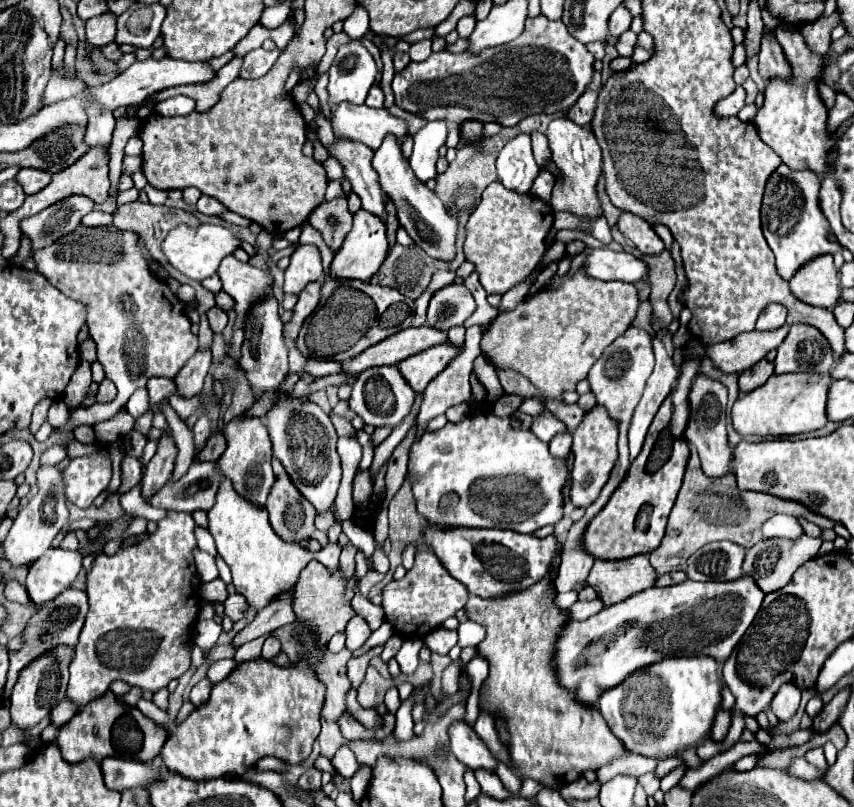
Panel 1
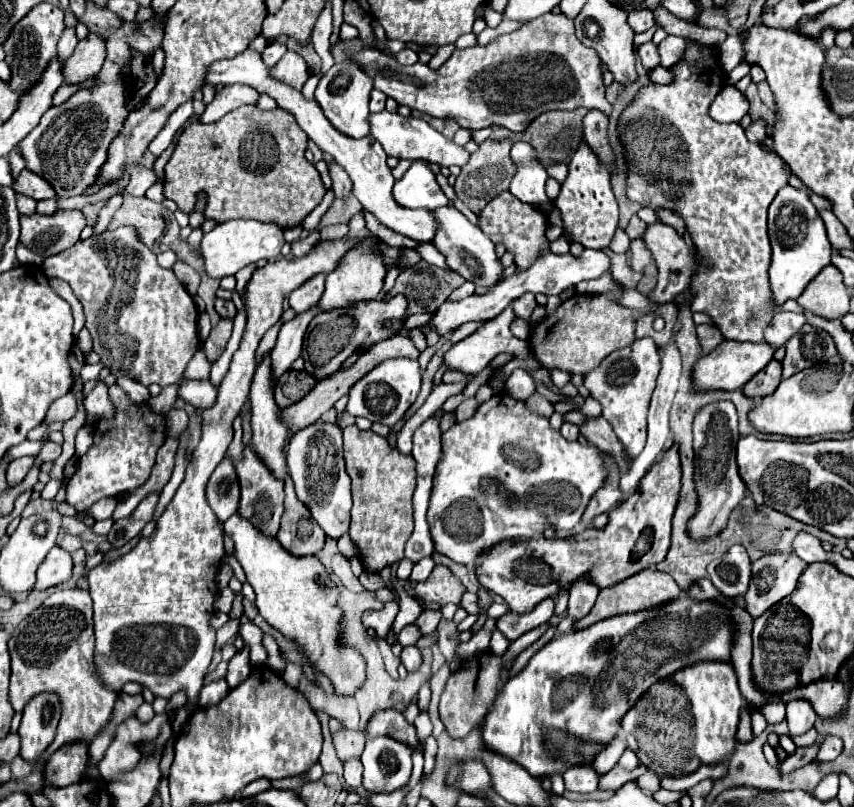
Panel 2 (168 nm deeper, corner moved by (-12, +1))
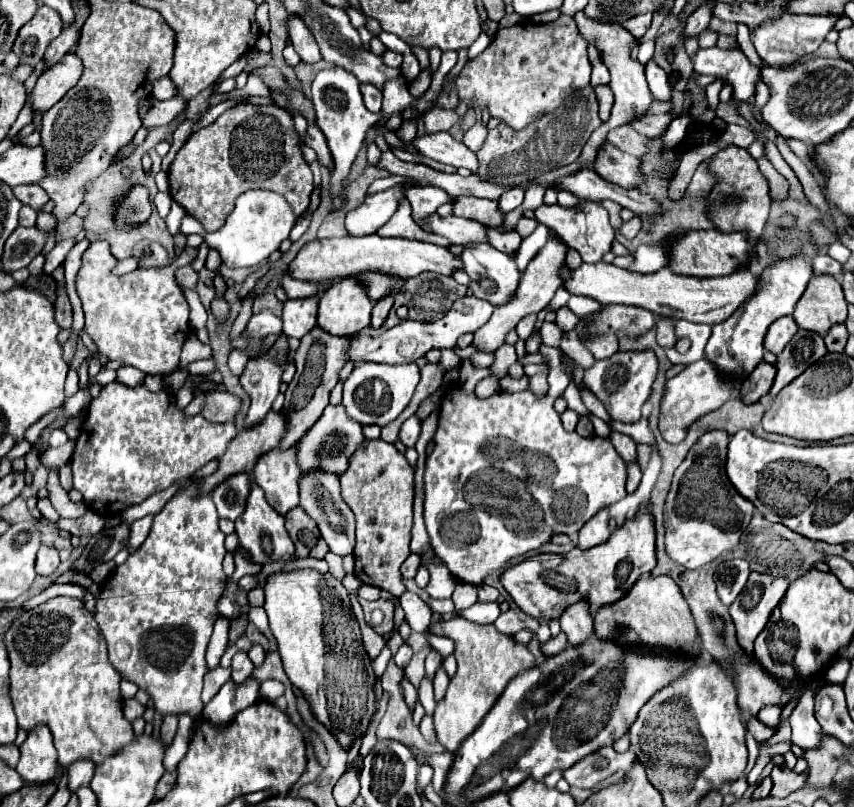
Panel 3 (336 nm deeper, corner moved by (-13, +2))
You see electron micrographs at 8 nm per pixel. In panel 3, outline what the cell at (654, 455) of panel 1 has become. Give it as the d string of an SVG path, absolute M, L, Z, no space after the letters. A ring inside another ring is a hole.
M638 514L634 520L626 522L622 528L614 530L610 540L602 546L590 548L586 552L572 548L566 554L540 554L528 558L502 574L502 584L514 598L518 608L536 620L556 620L562 612L578 602L586 600L590 604L590 614L594 616L602 606L614 604L636 584L642 574L652 572L656 566L654 552L654 524L650 514ZM562 574L566 578L554 578Z

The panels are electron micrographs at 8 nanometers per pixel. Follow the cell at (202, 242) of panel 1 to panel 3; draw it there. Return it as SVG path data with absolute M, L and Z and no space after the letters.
M248 190L236 198L236 206L228 214L224 226L206 236L204 242L216 248L222 256L222 262L230 268L258 266L260 262L268 260L274 250L280 248L280 244L288 238L290 230L294 228L296 220L298 216L292 212L290 204L282 194L270 190Z

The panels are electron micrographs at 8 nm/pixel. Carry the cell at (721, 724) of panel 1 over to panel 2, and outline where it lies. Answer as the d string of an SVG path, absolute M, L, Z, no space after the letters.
M741 711L741 719L739 719L739 729L737 729L737 741L745 743L753 739L753 731L751 731L751 717L749 711Z

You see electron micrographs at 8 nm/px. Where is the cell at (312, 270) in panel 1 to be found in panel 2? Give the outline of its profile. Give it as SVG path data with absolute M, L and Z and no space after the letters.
M319 273L311 279L307 279L307 283L303 283L301 287L293 289L293 293L289 295L289 305L295 309L295 313L307 311L309 307L313 307L313 303L317 303L323 295L323 285L325 285L325 273Z

